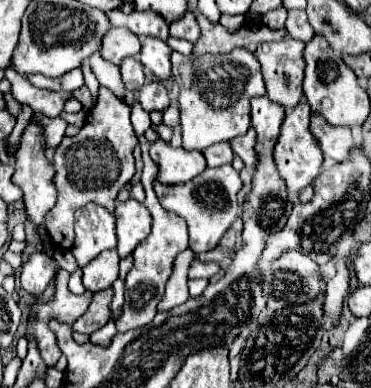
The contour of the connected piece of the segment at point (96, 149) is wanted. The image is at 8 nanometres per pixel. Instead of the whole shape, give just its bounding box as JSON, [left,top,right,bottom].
[44,88,138,248]

